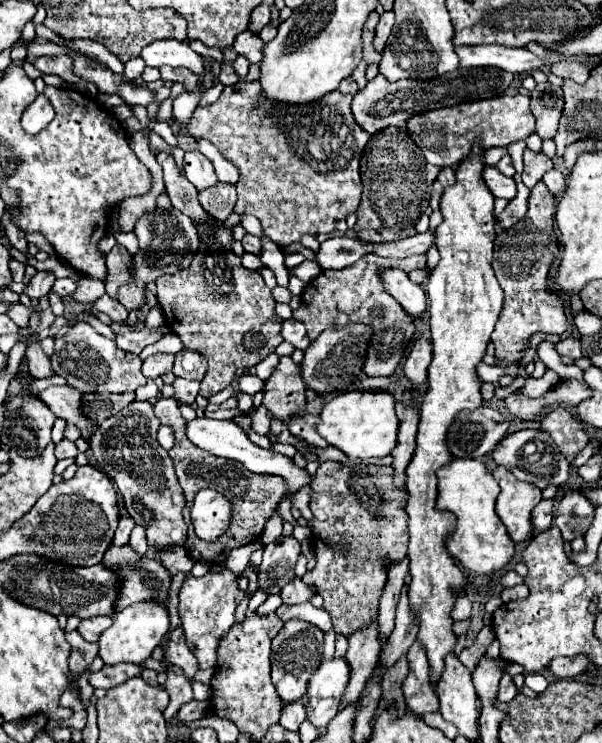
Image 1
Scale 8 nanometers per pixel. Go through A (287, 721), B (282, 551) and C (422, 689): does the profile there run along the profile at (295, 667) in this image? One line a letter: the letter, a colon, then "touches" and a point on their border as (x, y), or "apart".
A: touches (291, 702)
B: apart
C: apart

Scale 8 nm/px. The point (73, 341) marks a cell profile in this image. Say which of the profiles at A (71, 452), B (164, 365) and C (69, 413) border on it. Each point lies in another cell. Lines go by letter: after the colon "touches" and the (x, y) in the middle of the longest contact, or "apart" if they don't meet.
A: apart
B: touches (142, 371)
C: touches (75, 388)

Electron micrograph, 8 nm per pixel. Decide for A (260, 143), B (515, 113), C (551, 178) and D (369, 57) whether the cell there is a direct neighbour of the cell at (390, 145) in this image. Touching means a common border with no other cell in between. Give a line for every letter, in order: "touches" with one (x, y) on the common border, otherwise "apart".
A: touches (360, 174)
B: touches (420, 149)
C: apart
D: apart

